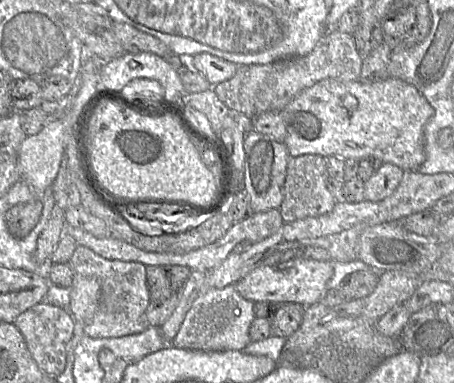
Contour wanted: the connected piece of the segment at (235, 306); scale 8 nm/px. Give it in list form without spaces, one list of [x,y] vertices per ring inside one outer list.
[[[235,285],[202,292],[185,316],[171,346],[187,350],[220,352],[242,351],[251,342],[249,328],[256,318],[254,302],[244,299]]]

